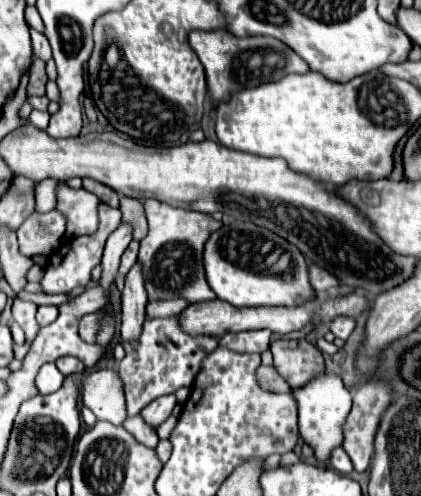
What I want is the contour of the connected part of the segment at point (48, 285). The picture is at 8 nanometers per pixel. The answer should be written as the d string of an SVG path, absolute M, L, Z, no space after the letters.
M100 203L100 211L98 211L98 231L92 235L82 235L70 241L68 249L60 249L56 253L52 253L48 257L48 263L44 267L44 279L42 279L42 287L46 293L70 293L72 289L80 287L80 285L88 285L90 283L90 271L100 265L102 259L102 251L104 251L104 243L108 239L108 235L120 225L120 211L112 209L104 203Z

